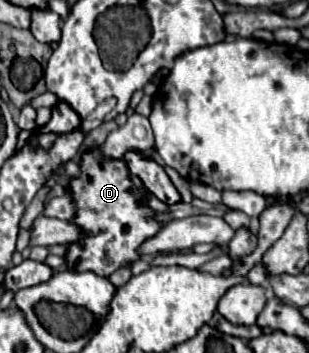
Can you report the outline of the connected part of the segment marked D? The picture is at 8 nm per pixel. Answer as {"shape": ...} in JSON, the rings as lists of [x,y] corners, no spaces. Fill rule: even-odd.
{"shape":[[[99,151],[83,157],[81,177],[71,179],[71,193],[79,209],[73,221],[87,231],[83,243],[69,247],[67,259],[73,271],[93,271],[101,277],[109,277],[115,269],[135,261],[139,257],[137,247],[161,229],[161,225],[151,219],[153,211],[139,201],[139,191],[129,179],[127,165],[123,161],[105,161]]]}

